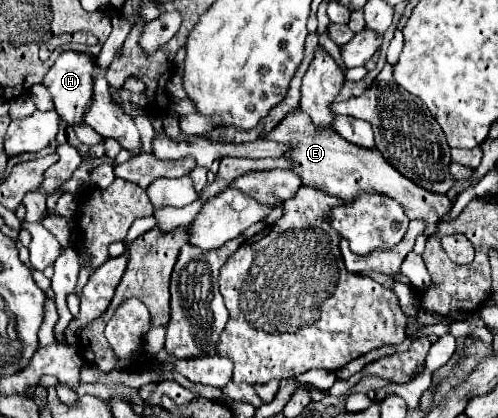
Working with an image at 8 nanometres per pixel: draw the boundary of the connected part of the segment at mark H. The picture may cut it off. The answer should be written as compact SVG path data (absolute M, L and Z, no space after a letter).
M63 51L57 61L45 75L43 85L49 89L55 109L61 115L63 121L67 121L69 125L81 123L83 121L83 113L89 107L91 95L93 95L93 77L91 77L91 69L93 69L93 55L89 53L75 53L75 51Z

